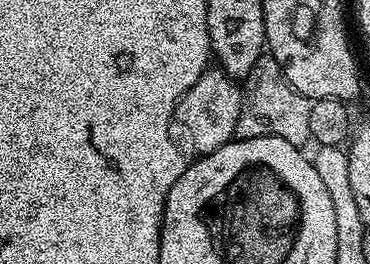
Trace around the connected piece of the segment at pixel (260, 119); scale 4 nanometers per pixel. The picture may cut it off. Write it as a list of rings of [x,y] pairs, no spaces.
[[[271,53],[261,55],[248,78],[242,83],[242,98],[235,138],[282,137],[290,145],[303,148],[312,138],[310,133],[310,109],[312,100],[298,93],[282,73],[278,61]]]

